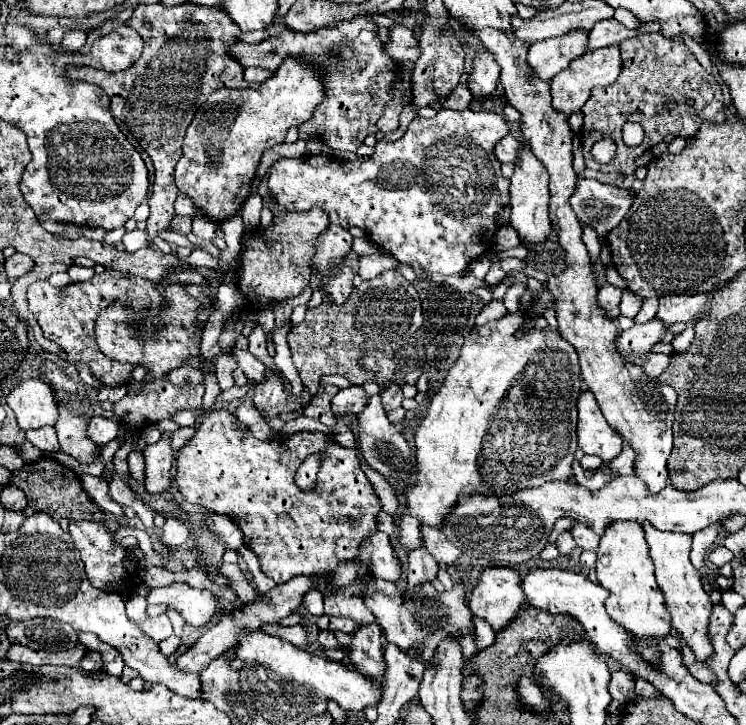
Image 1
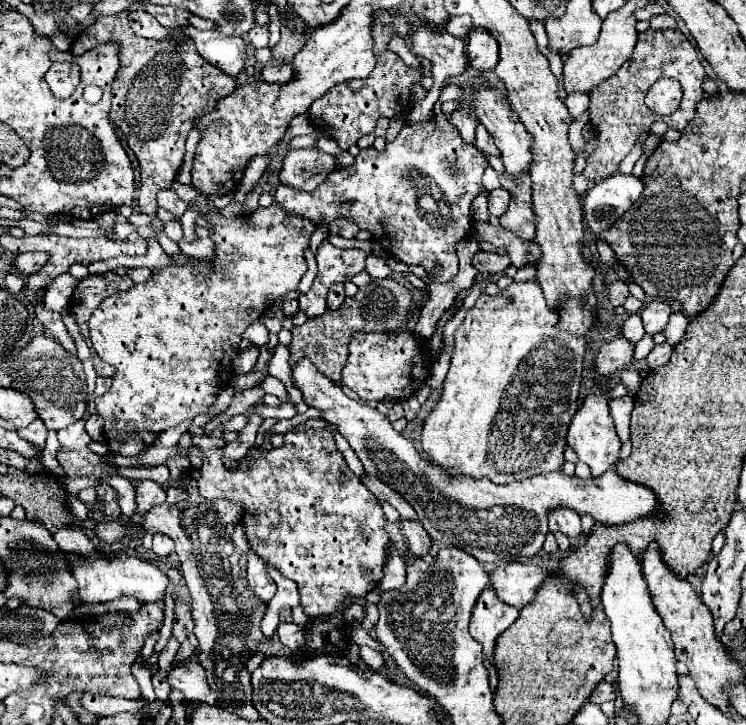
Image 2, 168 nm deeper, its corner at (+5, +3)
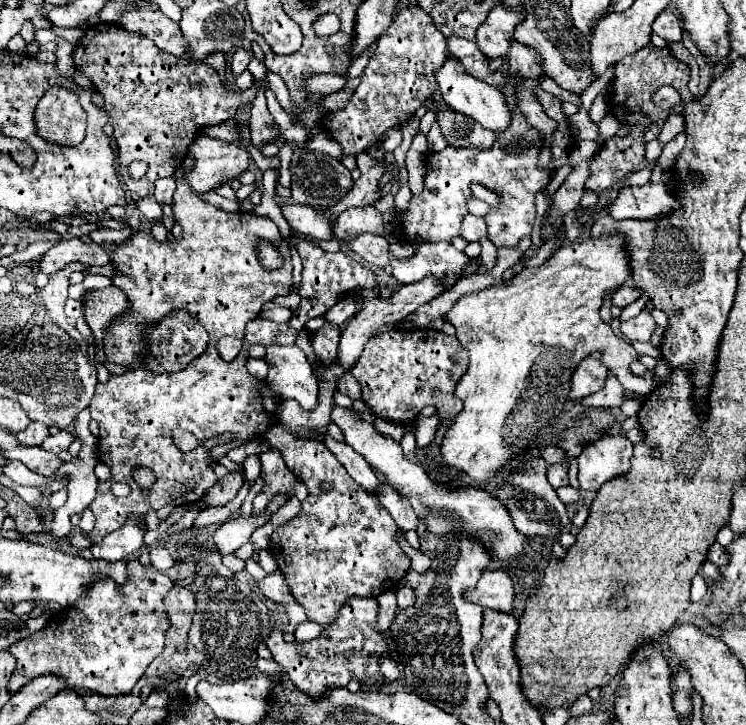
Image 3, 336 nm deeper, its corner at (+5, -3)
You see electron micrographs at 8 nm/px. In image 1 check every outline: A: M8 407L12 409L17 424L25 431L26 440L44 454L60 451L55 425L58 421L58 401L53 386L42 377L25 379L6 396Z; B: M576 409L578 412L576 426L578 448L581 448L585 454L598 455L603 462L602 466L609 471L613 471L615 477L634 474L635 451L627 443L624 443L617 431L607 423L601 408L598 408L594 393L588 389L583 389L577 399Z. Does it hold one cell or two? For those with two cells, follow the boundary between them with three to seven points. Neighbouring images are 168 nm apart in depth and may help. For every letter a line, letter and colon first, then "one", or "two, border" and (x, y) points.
A: two, border (54, 426), (43, 425), (39, 428), (30, 428), (25, 432)
B: two, border (624, 443), (616, 456), (603, 464)

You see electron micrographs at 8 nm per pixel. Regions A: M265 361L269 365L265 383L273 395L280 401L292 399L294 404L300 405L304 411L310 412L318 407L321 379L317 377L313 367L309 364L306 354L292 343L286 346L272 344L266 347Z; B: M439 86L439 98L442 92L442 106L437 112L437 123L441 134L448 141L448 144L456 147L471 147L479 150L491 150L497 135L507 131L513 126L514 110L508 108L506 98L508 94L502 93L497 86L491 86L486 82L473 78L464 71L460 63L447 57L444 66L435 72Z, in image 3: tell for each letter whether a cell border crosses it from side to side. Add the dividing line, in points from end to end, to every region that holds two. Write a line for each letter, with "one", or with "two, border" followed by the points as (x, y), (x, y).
A: one
B: two, border (443, 105), (473, 119), (496, 135)

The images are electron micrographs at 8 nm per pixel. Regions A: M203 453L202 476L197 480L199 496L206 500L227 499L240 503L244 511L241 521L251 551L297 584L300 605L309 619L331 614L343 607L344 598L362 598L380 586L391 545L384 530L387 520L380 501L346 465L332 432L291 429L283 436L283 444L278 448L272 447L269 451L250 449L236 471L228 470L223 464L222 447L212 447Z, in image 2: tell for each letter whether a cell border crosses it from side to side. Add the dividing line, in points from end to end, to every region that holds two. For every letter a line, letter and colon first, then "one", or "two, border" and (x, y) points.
A: one

